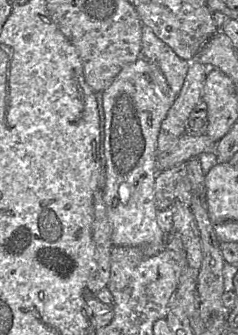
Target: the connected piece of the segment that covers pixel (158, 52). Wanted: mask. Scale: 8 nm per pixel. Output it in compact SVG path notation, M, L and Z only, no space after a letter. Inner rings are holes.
M143 25L141 33L141 56L149 63L155 63L165 76L171 95L181 91L191 61L181 59L153 31Z

